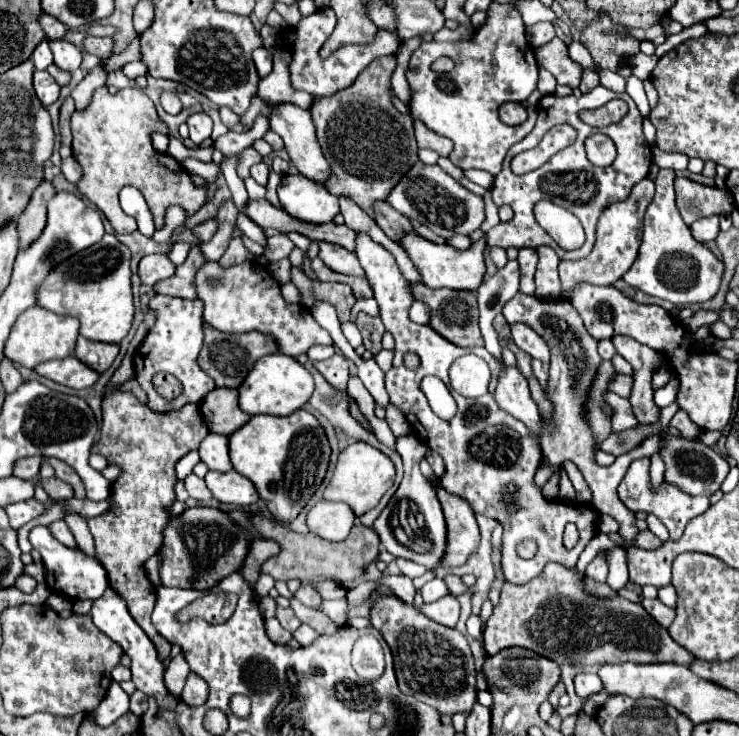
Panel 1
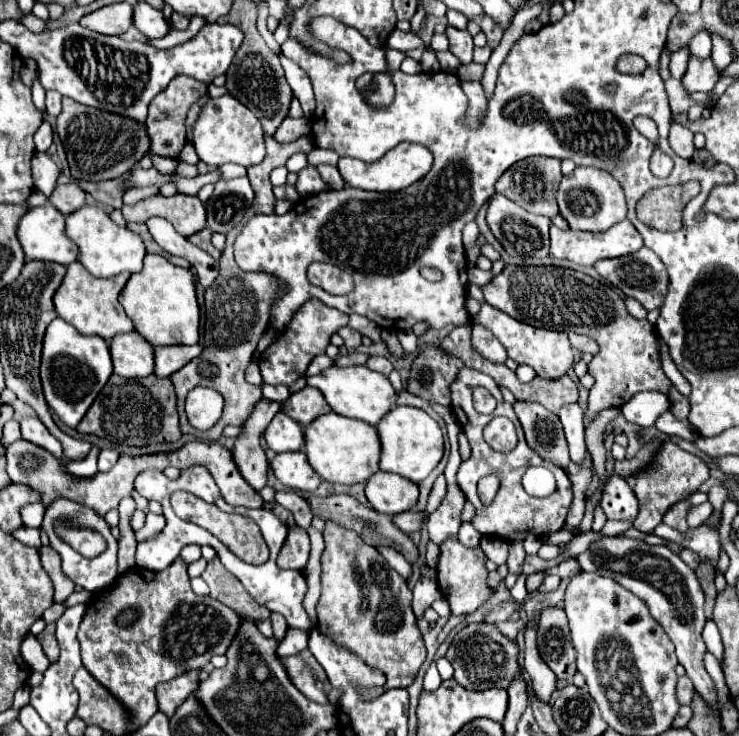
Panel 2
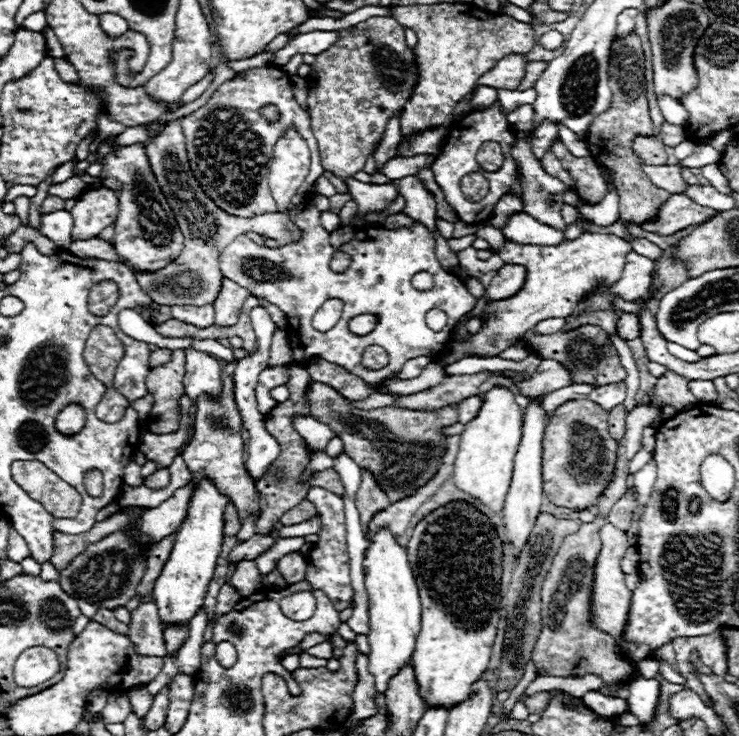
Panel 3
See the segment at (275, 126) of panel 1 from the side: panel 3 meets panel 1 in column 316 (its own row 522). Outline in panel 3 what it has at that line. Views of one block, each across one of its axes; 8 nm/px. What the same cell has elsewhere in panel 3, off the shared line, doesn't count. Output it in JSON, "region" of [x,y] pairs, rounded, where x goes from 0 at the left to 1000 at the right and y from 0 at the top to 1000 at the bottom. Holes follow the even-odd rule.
{"region":[[[260,652],[249,663],[241,663],[235,668],[235,674],[230,679],[225,679],[222,685],[217,685],[211,690],[200,690],[200,696],[195,696],[192,709],[189,709],[192,723],[203,734],[217,734],[217,731],[238,723],[244,717],[246,707],[252,704],[263,663],[265,663],[265,652]]]}

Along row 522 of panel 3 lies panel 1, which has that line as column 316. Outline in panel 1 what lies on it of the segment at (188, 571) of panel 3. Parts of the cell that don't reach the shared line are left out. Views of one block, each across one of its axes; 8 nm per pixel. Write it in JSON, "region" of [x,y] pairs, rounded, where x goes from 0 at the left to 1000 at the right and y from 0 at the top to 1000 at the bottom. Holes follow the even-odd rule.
{"region":[[[387,236],[376,253],[382,283],[411,302],[449,302],[460,288],[457,269],[438,250],[417,245],[409,236]]]}

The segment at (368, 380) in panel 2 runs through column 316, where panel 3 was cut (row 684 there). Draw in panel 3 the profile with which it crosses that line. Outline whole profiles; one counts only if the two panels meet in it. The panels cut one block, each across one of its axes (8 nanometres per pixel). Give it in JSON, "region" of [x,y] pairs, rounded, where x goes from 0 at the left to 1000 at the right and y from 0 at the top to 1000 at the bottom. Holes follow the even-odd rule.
{"region":[[[514,720],[503,731],[503,739],[495,747],[493,793],[498,804],[498,837],[501,837],[498,913],[506,918],[509,938],[520,943],[525,938],[528,921],[536,918],[558,897],[563,864],[568,859],[566,796],[558,772],[552,766],[549,747],[539,739],[539,734],[525,720]]]}

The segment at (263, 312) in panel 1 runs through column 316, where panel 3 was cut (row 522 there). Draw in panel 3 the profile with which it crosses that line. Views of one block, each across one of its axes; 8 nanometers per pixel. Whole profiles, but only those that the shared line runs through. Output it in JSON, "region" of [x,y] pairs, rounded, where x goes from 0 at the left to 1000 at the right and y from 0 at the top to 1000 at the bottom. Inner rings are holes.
{"region":[[[419,663],[417,679],[428,685],[430,698],[436,701],[436,720],[433,720],[433,736],[422,745],[422,750],[414,755],[417,772],[414,772],[414,788],[422,793],[425,802],[436,802],[447,810],[452,826],[463,832],[471,826],[474,813],[479,807],[474,796],[474,769],[471,769],[471,750],[468,750],[468,715],[465,715],[465,682],[460,674],[455,674],[447,666],[438,663]]]}

